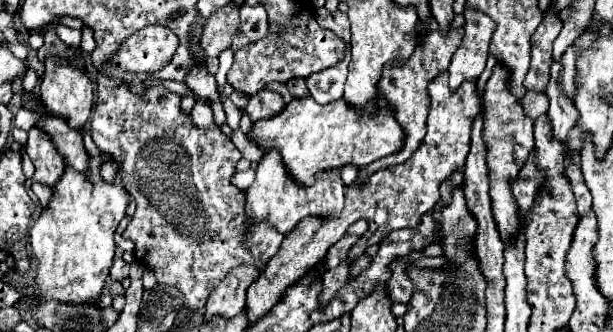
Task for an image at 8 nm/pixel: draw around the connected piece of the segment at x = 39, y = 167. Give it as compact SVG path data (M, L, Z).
M31 128L29 140L25 144L25 152L29 154L31 162L35 164L33 180L53 188L61 180L61 174L65 170L65 162L61 162L59 154L55 152L51 138L43 130Z

